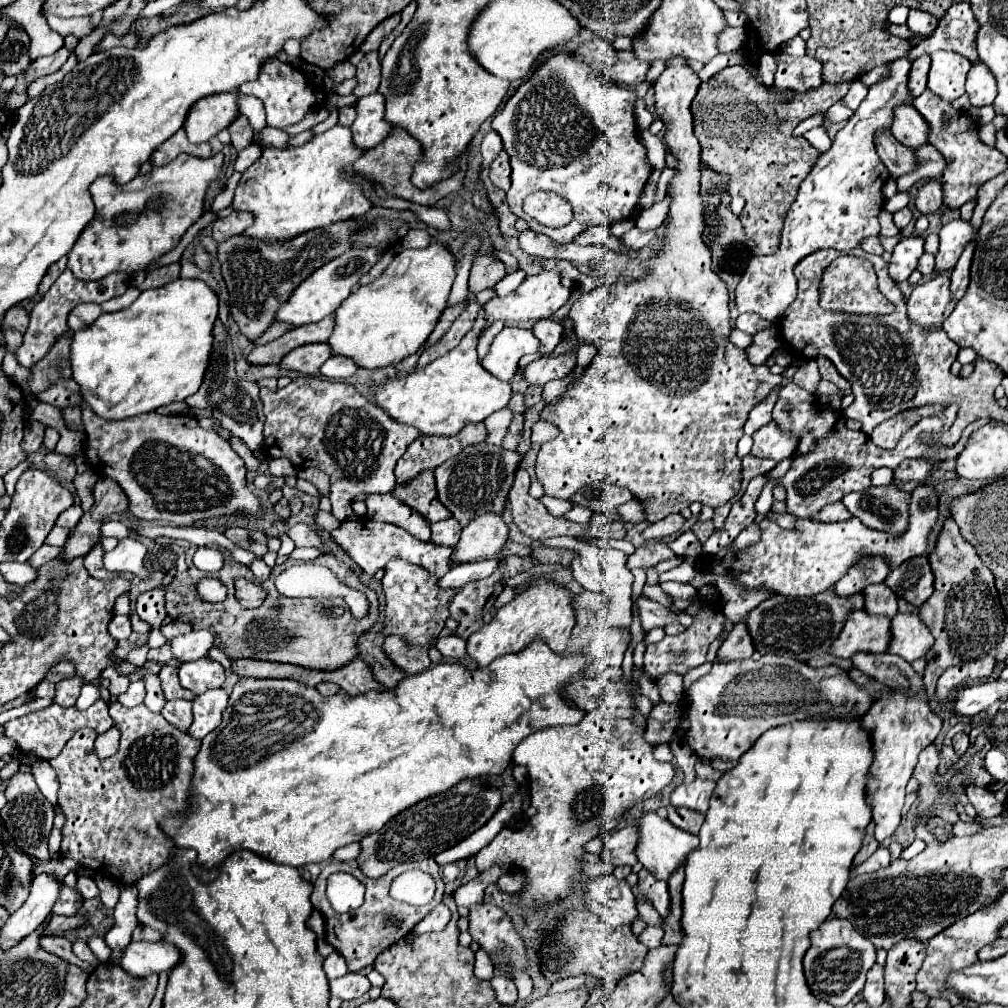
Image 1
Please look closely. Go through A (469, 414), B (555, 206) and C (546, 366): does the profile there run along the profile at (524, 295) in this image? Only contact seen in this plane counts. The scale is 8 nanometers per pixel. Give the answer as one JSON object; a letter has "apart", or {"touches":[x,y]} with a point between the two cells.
{"A":{"touches":[483,318]},"B":"apart","C":"apart"}

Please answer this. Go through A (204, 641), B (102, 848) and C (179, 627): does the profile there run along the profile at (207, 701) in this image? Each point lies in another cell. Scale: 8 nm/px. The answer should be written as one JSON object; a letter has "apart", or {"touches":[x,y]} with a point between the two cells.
{"A":"apart","B":{"touches":[192,736]},"C":"apart"}

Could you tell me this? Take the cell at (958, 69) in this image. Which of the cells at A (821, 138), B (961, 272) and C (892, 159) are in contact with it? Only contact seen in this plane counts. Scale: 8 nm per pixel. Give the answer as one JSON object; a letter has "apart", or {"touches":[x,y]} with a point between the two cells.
{"A":"apart","B":"apart","C":"apart"}

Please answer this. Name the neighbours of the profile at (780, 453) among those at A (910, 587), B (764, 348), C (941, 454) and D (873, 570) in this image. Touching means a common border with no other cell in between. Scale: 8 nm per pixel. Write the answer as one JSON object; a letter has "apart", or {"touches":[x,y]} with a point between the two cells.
{"A":"apart","B":"apart","C":{"touches":[787,433]},"D":"apart"}

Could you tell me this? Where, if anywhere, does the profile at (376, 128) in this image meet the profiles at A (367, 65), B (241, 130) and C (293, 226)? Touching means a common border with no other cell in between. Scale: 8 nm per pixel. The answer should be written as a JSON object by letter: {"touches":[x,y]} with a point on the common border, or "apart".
{"A":{"touches":[368,94]},"B":"apart","C":{"touches":[352,141]}}

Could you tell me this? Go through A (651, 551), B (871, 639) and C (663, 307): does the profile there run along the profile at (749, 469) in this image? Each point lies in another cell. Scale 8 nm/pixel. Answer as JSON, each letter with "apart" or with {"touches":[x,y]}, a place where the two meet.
{"A":"apart","B":"apart","C":{"touches":[741,476]}}

